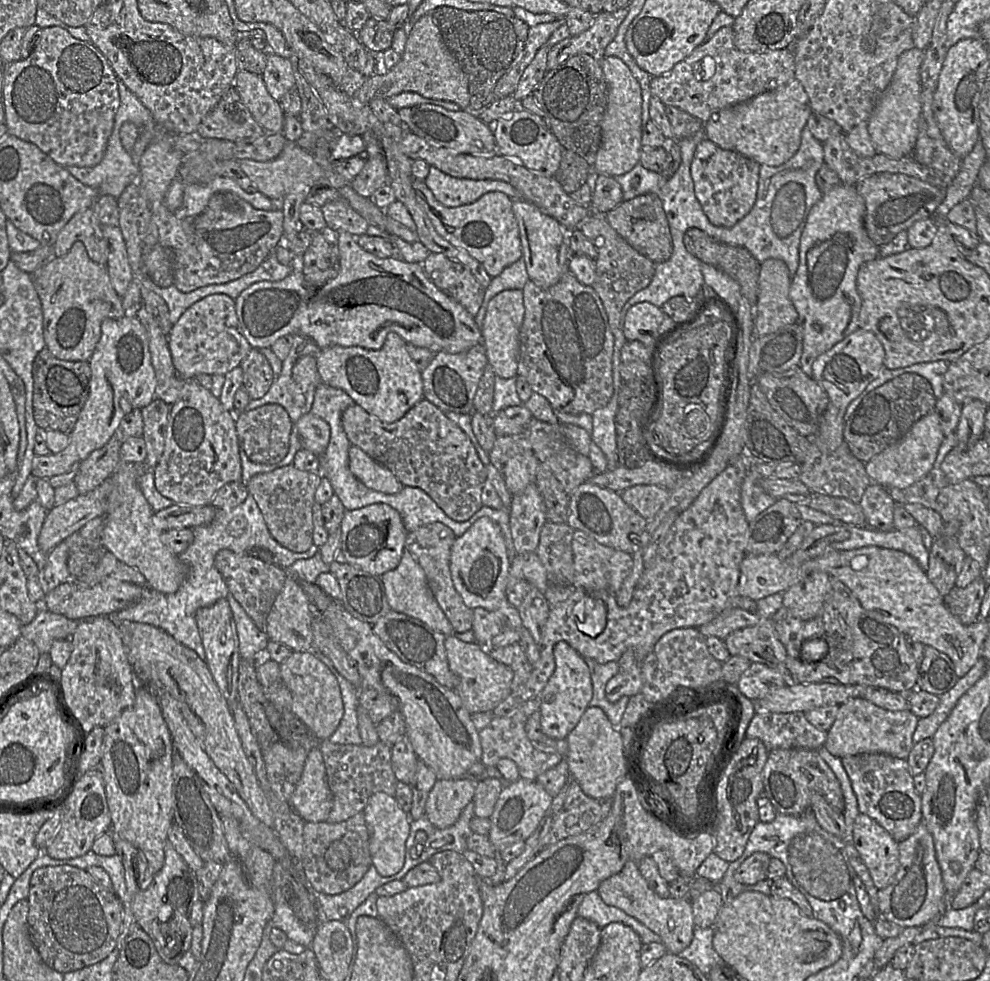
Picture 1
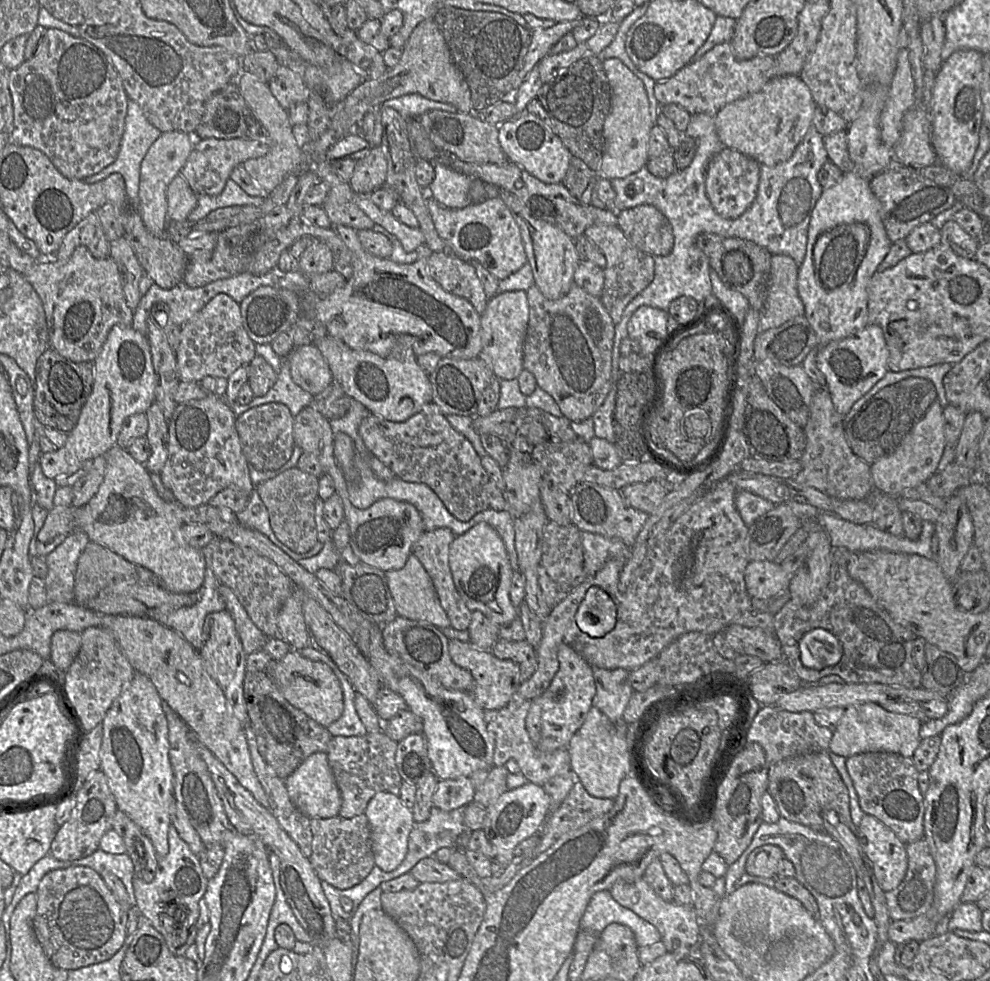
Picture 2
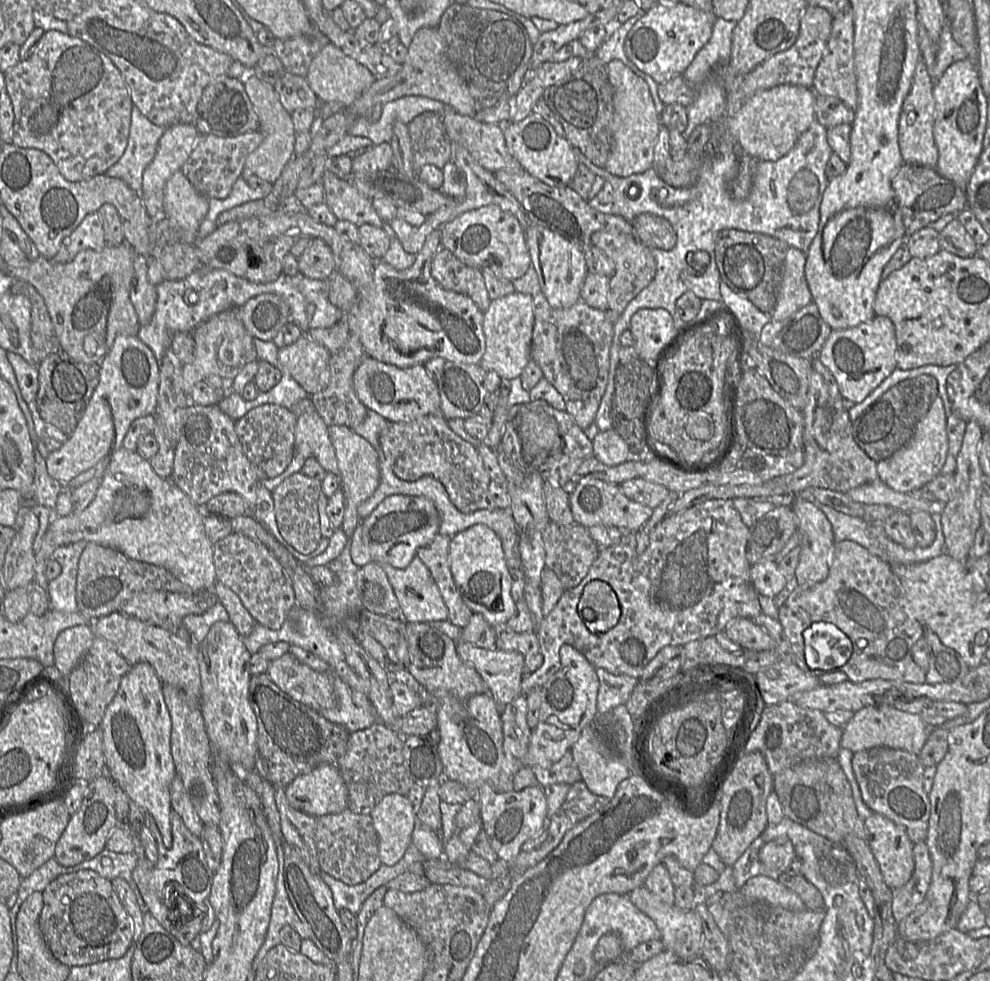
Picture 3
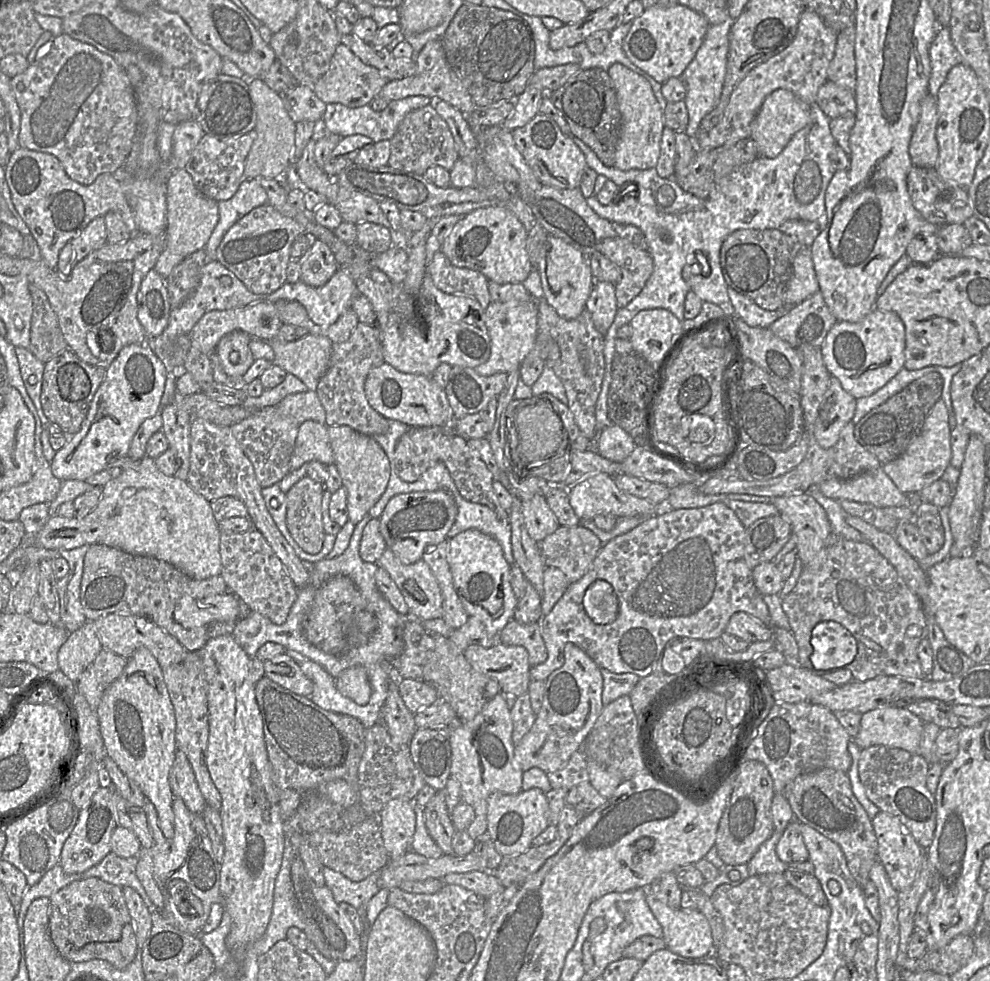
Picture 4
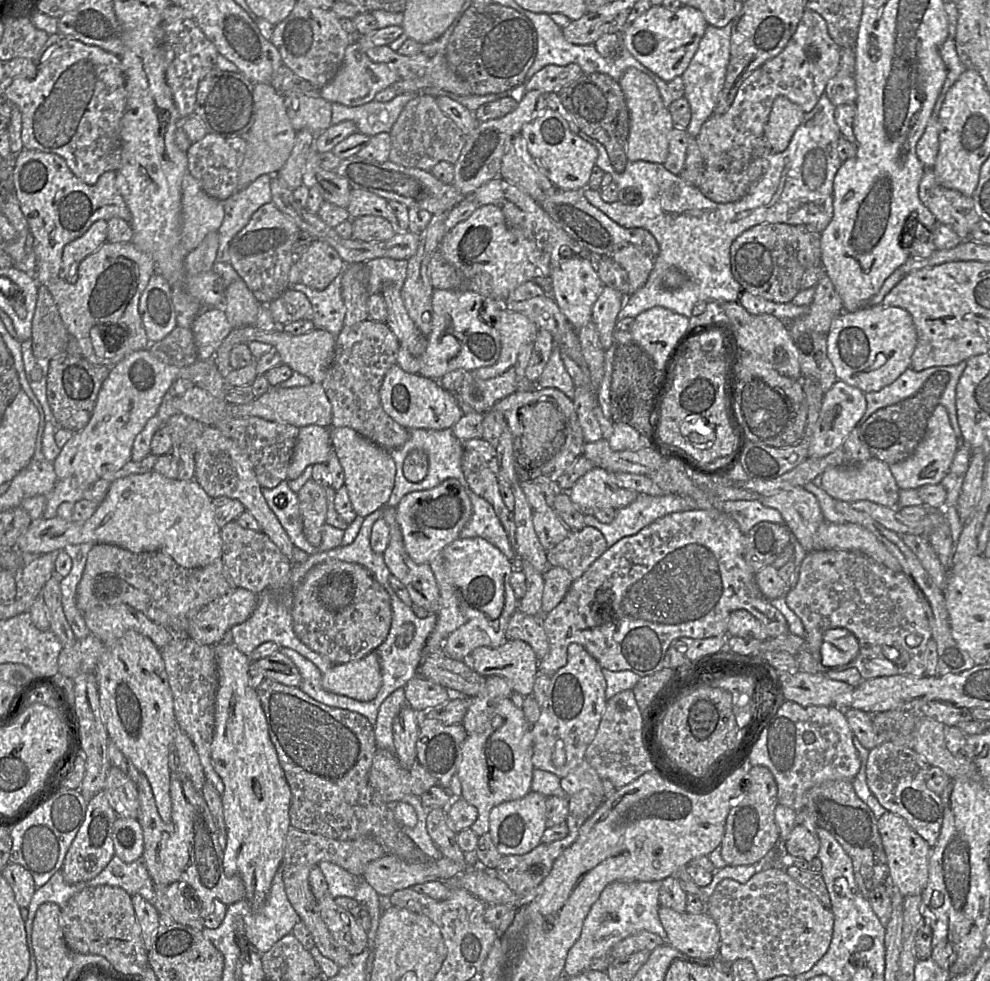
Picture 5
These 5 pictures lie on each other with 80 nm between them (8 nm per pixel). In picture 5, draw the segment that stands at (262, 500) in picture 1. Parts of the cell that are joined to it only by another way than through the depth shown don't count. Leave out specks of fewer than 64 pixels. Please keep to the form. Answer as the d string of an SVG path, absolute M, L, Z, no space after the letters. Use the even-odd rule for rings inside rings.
M310 479L299 490L297 496L304 536L311 545L318 546L322 540L322 527L327 514L325 489Z

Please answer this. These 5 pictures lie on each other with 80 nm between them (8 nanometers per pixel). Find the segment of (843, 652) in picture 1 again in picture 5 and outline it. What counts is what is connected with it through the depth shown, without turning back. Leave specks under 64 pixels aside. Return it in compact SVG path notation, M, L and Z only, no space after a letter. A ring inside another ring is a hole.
M838 549L807 552L800 567L798 582L786 593L785 602L800 618L805 630L805 650L817 663L821 661L825 632L843 628L856 637L859 653L850 663L834 669L856 668L863 680L901 674L925 676L926 647L932 639L931 629L923 604L902 571L894 572L860 552Z

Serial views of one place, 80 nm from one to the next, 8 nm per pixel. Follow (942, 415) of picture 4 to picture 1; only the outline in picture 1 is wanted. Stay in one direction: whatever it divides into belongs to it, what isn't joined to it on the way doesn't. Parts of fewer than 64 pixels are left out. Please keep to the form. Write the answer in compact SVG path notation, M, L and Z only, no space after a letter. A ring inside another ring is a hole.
M933 410L918 420L899 441L865 463L866 472L872 482L885 488L906 488L930 474L944 437L939 414Z

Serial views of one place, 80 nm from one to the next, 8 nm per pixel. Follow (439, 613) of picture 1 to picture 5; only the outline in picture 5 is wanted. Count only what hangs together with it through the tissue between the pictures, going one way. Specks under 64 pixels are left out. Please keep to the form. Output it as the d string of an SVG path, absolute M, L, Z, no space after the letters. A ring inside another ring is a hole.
M384 506L383 519L390 529L390 540L382 553L390 573L407 589L411 601L430 614L437 613L440 595L436 579L428 563L418 564L407 554L400 525L396 517L396 507Z

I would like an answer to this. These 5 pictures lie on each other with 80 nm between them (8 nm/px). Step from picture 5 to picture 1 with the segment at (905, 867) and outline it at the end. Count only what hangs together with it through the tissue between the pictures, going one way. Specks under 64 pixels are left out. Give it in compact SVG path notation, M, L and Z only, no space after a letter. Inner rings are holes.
M861 814L856 817L852 844L858 851L879 889L886 888L899 869L899 848L893 837L875 820Z

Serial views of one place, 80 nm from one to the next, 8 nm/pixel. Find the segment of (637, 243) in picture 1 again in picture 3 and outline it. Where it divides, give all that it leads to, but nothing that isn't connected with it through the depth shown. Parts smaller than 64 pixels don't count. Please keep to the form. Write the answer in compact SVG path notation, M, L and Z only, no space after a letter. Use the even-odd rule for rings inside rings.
M641 213L632 221L634 235L649 249L671 250L676 243L676 233L671 224L663 217Z

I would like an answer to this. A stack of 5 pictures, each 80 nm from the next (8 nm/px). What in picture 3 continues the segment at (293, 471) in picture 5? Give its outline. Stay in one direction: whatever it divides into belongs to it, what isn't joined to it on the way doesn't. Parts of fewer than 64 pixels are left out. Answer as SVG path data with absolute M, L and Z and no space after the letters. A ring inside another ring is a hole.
M317 411L297 417L295 449L305 459L317 459L326 472L339 477L335 449L328 428Z

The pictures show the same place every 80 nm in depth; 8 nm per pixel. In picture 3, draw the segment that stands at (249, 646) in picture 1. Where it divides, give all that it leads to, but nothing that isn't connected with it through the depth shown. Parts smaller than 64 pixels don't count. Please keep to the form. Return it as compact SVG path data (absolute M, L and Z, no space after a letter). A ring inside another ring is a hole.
M217 582L214 592L229 613L229 621L233 623L242 638L248 636L256 625L256 621L243 605L239 596L224 584Z

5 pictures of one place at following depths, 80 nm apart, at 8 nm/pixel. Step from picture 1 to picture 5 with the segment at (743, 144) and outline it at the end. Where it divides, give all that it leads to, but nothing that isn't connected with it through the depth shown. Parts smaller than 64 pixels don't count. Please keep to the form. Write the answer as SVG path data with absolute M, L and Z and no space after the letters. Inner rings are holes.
M778 96L771 108L763 135L774 153L784 151L802 121L805 112L785 96Z

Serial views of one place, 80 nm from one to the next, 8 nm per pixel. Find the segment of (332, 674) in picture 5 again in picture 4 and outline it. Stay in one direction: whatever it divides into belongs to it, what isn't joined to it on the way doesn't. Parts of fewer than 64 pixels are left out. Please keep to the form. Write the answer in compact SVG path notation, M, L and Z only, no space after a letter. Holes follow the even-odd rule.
M352 666L343 670L335 678L337 690L358 705L364 705L371 696L371 685L367 672L362 666Z

